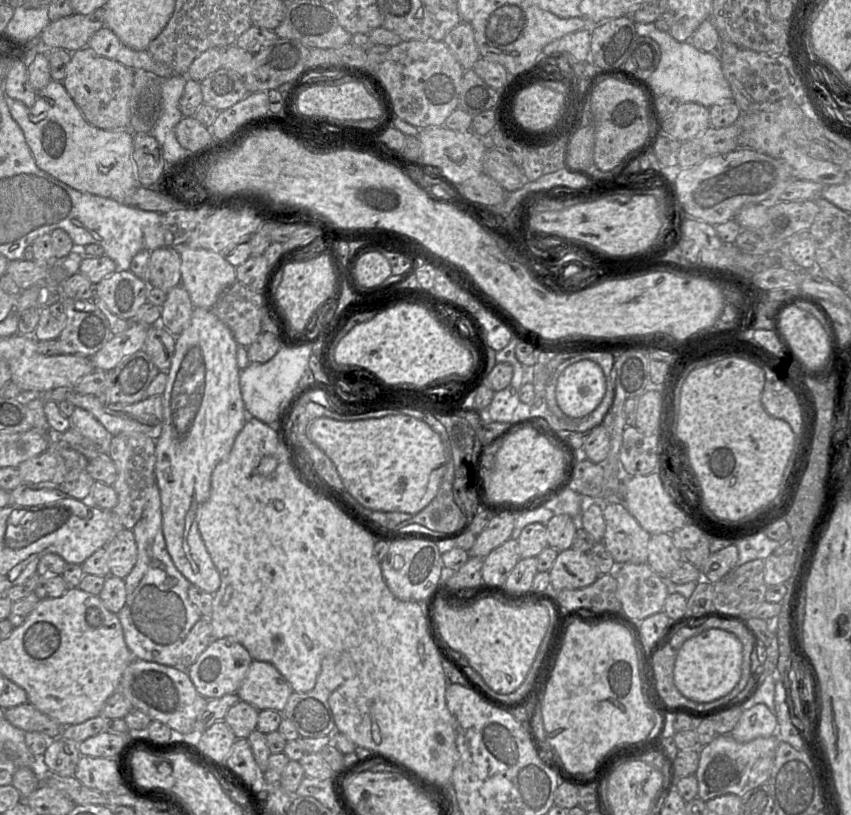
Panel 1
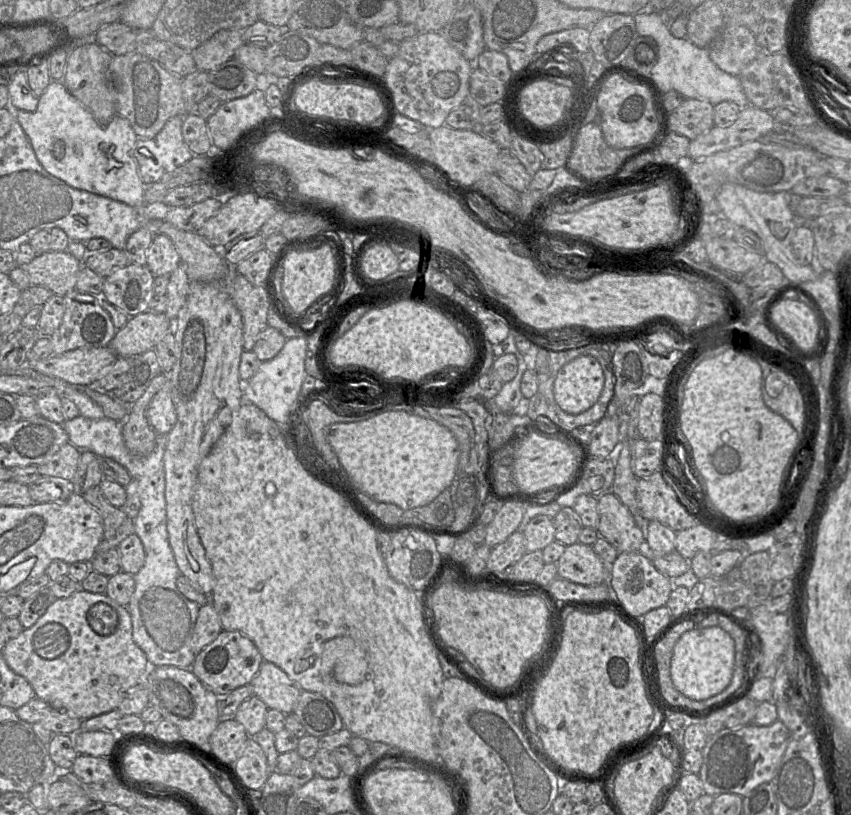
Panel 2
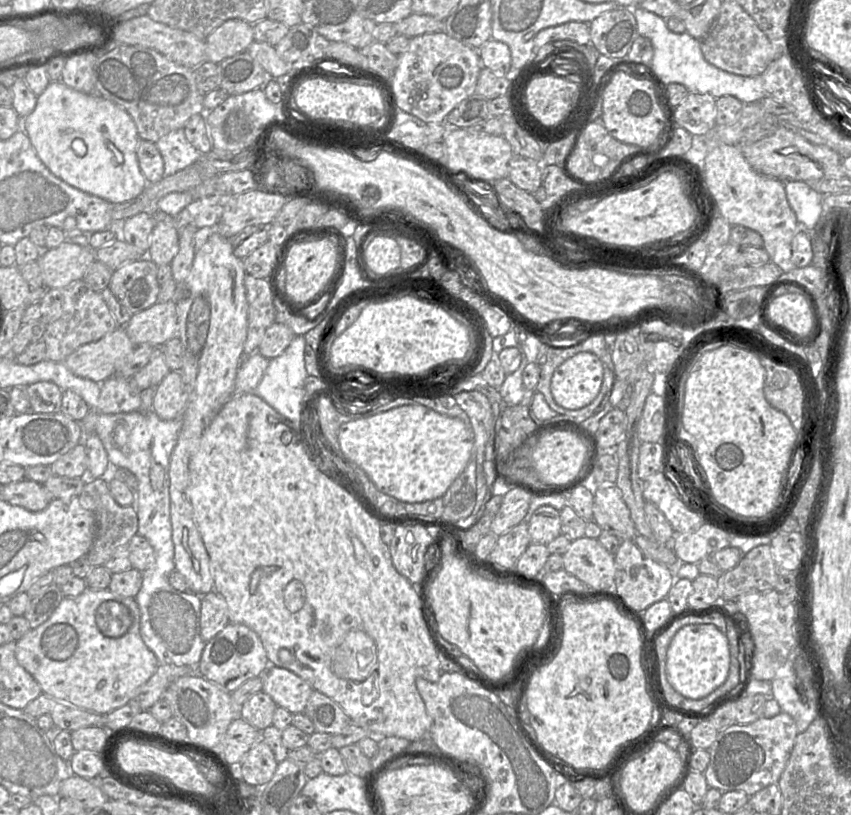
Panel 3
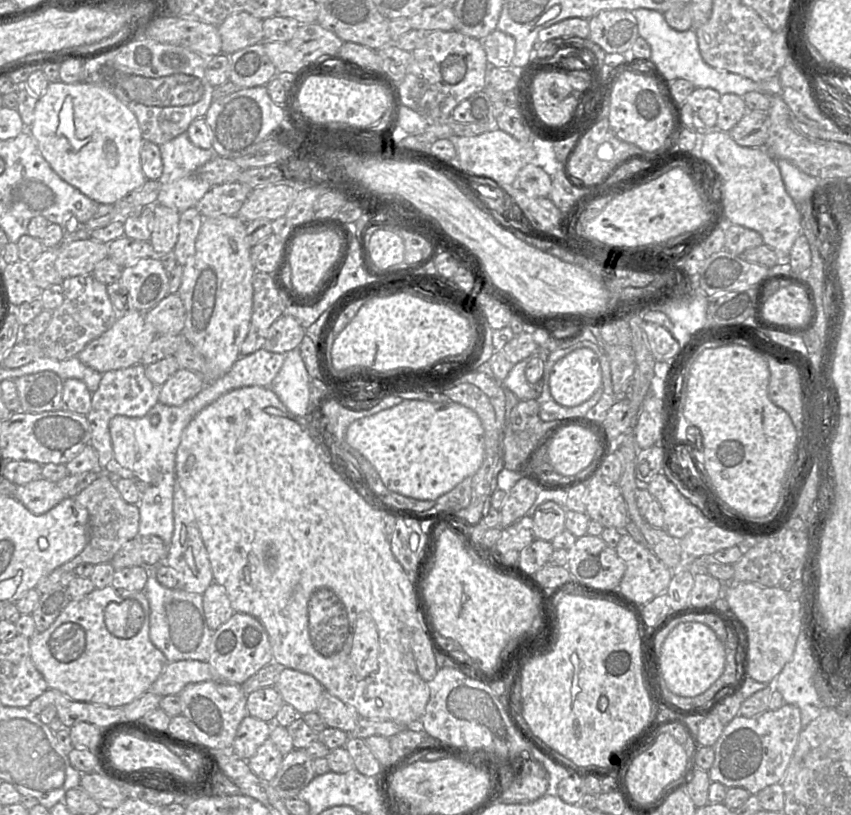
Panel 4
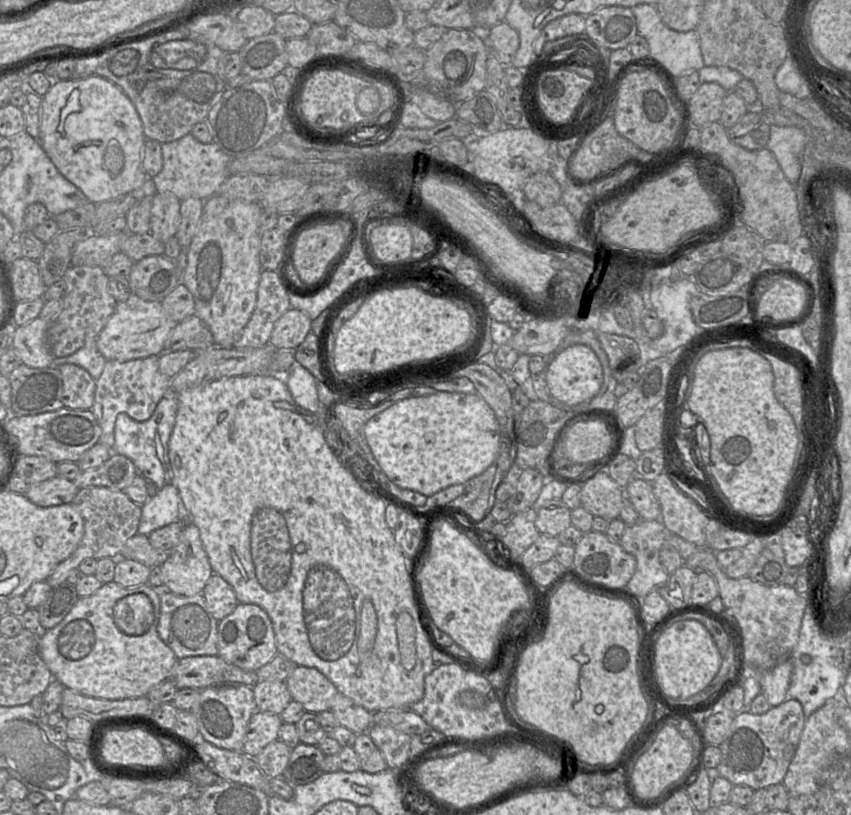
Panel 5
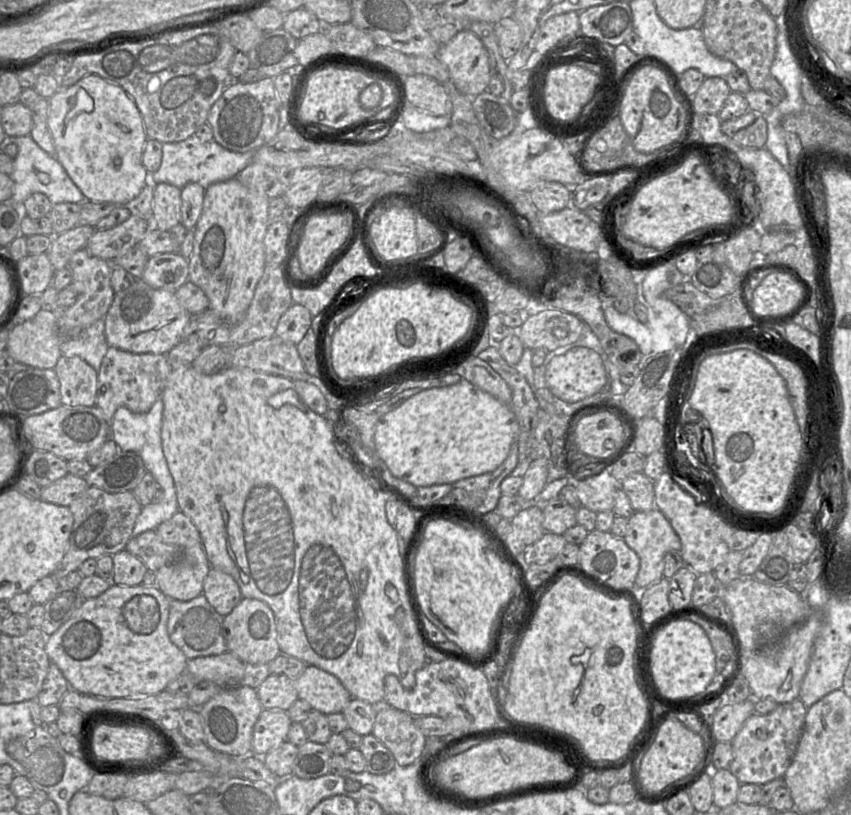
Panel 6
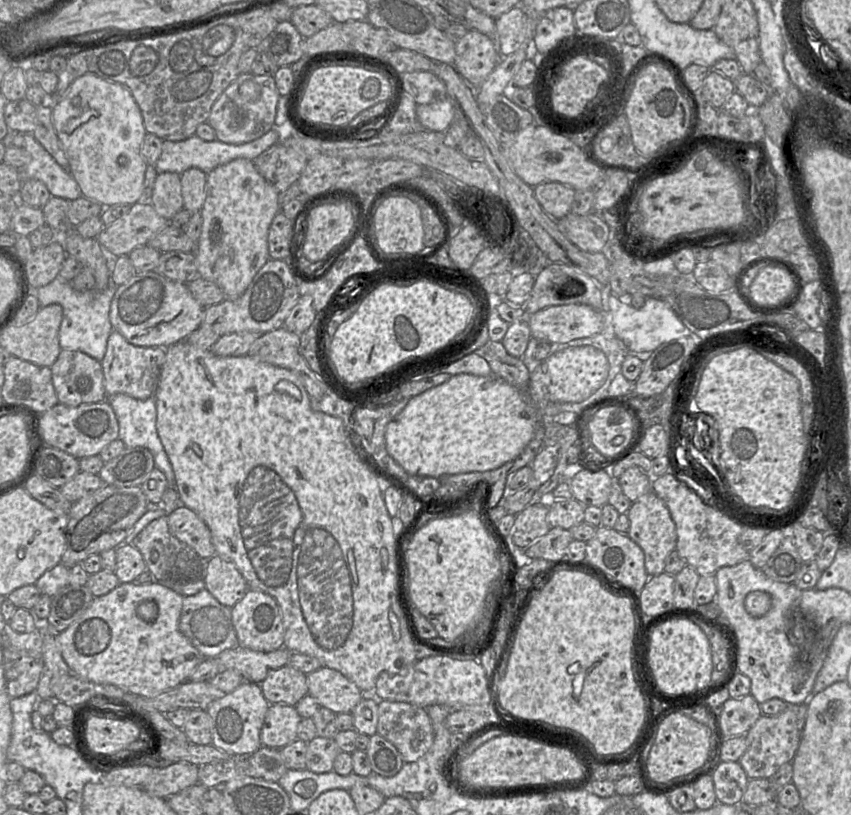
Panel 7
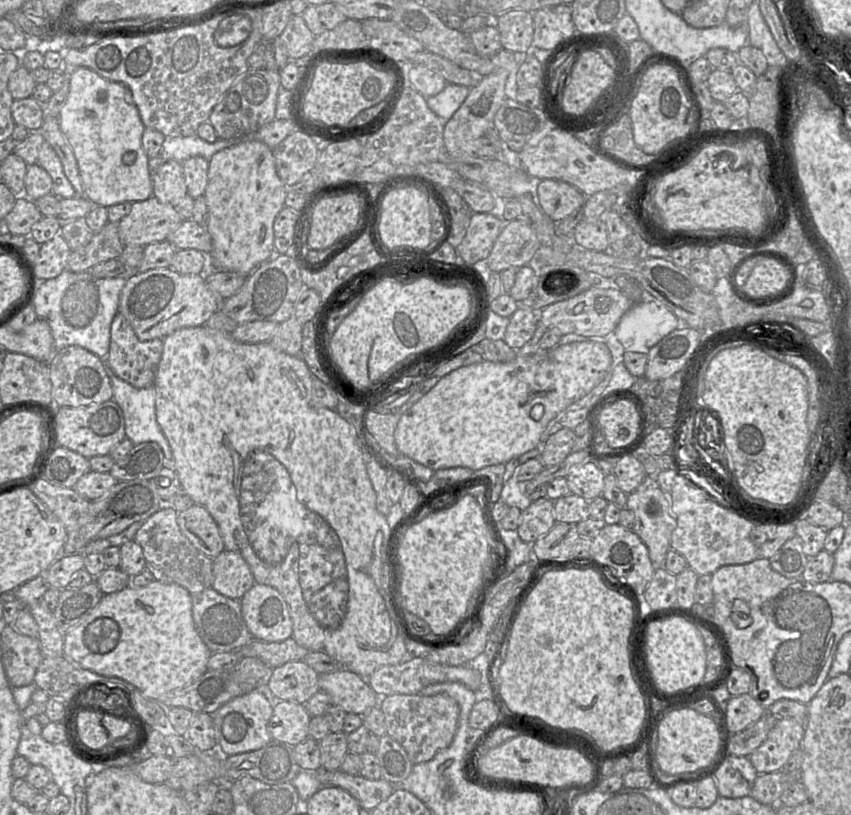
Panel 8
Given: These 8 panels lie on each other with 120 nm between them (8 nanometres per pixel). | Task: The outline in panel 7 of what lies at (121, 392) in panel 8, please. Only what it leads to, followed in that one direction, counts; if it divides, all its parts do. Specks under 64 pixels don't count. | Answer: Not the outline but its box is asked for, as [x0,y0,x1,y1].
[106,393,175,487]

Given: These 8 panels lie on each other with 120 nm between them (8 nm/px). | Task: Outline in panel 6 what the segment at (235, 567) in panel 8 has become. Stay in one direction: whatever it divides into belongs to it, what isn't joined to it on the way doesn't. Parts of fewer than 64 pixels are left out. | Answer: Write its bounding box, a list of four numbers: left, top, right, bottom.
[203,568,242,616]

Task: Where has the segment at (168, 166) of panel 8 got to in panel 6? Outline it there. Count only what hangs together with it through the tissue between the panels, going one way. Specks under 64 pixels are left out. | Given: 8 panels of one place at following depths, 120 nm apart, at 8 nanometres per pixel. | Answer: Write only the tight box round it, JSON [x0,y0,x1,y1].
[151,184,181,231]

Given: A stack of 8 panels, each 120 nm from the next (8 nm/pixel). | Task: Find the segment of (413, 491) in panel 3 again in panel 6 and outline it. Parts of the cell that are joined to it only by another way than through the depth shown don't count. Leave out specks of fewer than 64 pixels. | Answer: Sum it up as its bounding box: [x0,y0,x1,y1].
[375,379,519,487]

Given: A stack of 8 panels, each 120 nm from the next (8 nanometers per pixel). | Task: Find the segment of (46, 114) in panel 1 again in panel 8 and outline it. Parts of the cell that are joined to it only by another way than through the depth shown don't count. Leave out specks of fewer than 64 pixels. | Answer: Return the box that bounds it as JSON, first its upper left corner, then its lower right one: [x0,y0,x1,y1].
[58,68,153,207]

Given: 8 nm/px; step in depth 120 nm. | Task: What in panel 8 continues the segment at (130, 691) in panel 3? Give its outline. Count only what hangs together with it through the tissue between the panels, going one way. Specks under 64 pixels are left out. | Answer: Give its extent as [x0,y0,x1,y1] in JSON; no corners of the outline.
[64,580,212,700]

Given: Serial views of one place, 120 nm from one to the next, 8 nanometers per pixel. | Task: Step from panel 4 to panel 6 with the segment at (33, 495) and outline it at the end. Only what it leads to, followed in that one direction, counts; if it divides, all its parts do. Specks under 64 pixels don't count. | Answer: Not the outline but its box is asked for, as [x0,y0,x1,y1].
[40,473,89,506]

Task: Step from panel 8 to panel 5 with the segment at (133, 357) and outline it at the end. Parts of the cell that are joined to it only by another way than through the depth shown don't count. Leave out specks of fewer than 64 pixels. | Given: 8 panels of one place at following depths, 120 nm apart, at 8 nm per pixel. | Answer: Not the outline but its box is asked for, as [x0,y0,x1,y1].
[91,356,171,452]

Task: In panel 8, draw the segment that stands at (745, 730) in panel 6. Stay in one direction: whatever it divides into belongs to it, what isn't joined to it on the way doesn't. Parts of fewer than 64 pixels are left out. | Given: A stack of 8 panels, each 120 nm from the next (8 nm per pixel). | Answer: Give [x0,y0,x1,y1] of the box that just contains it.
[748,719,805,774]

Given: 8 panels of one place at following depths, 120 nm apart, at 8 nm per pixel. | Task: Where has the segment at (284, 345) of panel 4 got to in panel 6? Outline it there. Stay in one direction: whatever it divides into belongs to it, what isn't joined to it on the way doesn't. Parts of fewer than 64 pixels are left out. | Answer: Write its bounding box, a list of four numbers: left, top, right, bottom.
[275,303,312,345]

